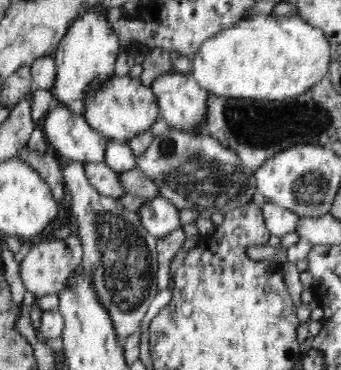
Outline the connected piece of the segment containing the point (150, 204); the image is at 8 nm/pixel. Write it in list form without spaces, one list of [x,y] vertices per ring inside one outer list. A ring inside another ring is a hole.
[[[163,196],[148,199],[147,204],[139,210],[141,221],[151,235],[159,238],[169,236],[171,232],[182,228],[177,207]]]

